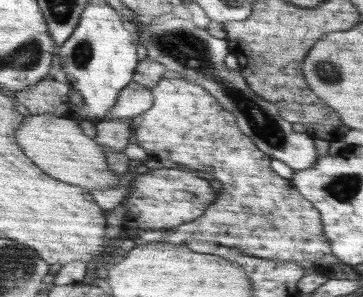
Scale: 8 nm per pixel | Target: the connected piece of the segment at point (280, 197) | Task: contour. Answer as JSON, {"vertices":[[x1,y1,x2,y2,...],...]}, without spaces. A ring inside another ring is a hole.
{"vertices":[[161,78,150,90,153,92,153,105,145,113,131,118,136,144,142,147,149,157,159,161,173,161,191,167,195,172,207,173,209,177,215,178,215,185,219,186,219,195,216,195,217,199,205,211,205,215,195,219,191,225,175,229,171,237,161,241,173,245,179,245,187,239,213,241,225,247,237,247,243,255,283,261,285,265,300,265,306,275,323,274,327,278,334,278,333,269,337,269,337,263,341,261,329,249,330,245,323,233,317,209,293,187,291,179,280,177,271,169,271,158,257,149,251,139,238,128,233,114,223,109,202,87,183,78]]}

